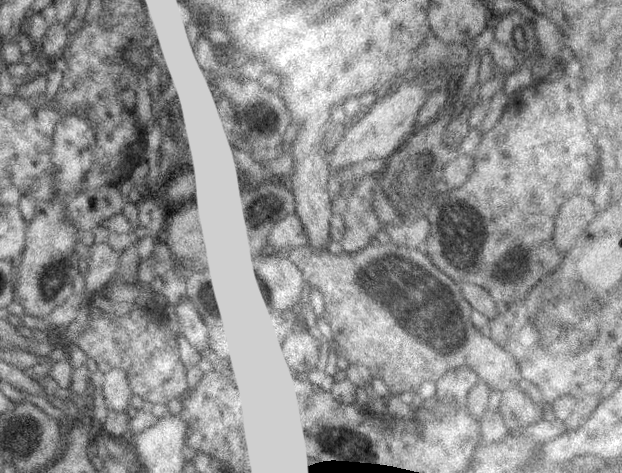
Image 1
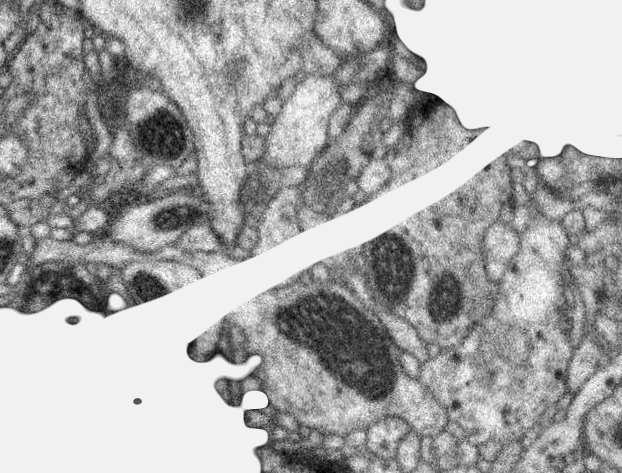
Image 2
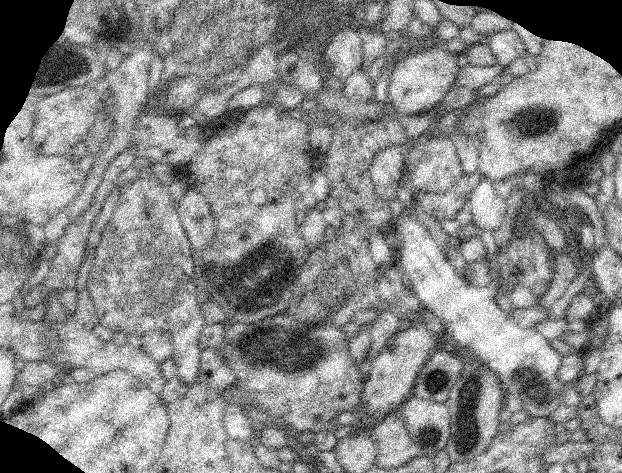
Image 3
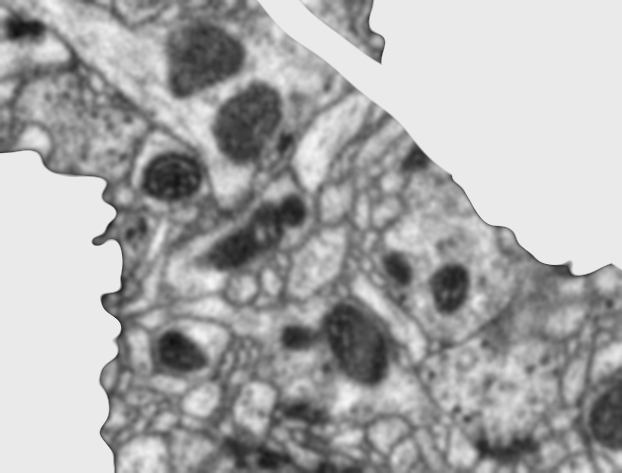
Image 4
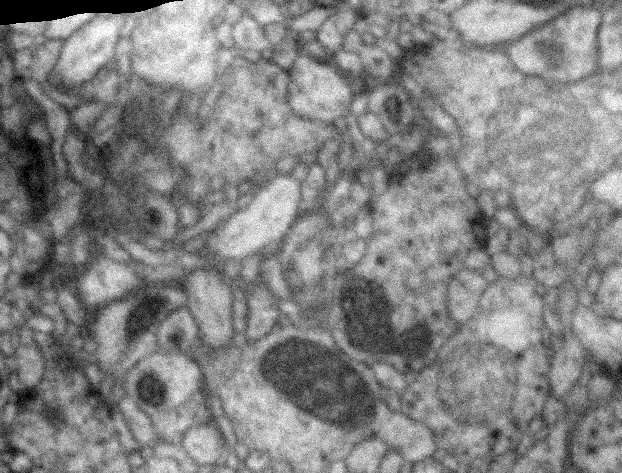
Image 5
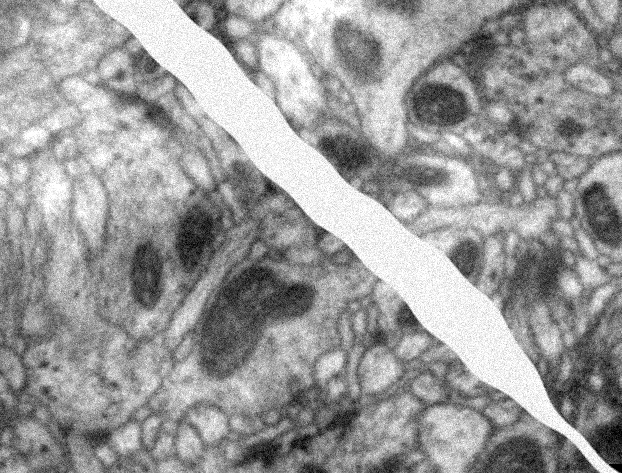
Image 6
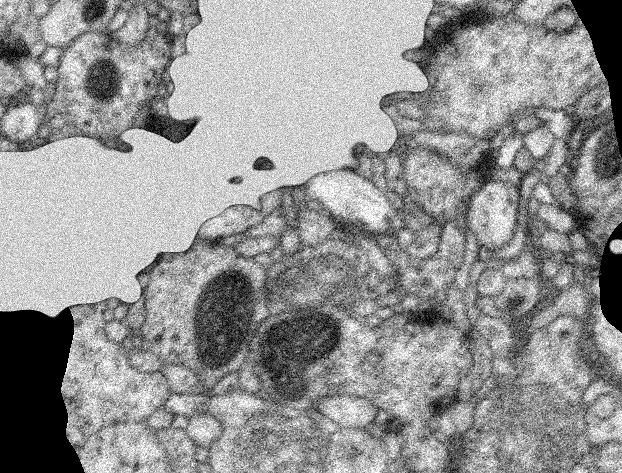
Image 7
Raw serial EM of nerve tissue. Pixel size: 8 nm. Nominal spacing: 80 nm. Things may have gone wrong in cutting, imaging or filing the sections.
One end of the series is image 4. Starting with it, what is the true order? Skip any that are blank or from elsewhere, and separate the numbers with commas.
4, 6, 2, 1, 5, 7, 3

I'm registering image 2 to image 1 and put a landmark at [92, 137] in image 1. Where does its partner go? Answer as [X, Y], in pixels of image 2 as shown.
[28, 153]

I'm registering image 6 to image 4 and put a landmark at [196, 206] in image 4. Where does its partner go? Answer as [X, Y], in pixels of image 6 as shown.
[423, 134]

